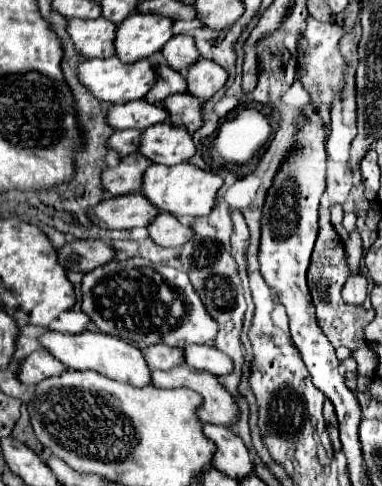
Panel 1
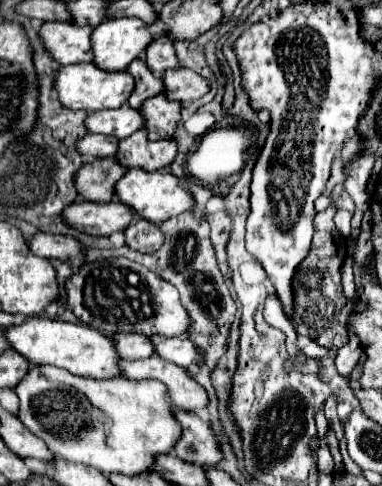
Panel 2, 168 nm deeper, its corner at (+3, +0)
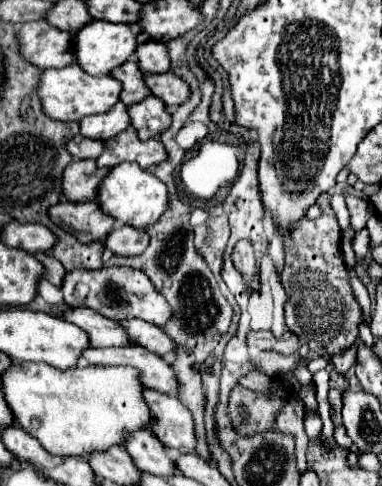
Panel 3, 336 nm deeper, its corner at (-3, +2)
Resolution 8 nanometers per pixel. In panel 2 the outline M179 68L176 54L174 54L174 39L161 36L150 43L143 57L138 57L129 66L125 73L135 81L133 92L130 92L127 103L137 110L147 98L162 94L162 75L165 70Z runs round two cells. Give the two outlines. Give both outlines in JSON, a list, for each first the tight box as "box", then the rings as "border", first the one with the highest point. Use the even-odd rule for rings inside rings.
[{"box":[143,35,179,77],"border":[[[169,35],[152,41],[146,48],[143,59],[149,70],[157,77],[162,77],[165,70],[179,68],[179,61],[174,54],[174,39]]]},{"box":[124,57,162,110],"border":[[[138,57],[129,63],[124,72],[130,74],[135,81],[133,92],[130,92],[127,99],[131,108],[137,110],[145,99],[162,94],[162,77],[157,77],[149,70],[143,57]]]}]

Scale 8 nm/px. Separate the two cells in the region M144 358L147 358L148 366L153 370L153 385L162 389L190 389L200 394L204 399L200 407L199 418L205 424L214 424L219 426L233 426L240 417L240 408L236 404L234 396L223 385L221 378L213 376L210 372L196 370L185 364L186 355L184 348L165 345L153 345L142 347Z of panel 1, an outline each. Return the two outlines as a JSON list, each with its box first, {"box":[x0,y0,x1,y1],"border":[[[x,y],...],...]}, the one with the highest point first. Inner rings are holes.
[{"box":[142,345,186,371],"border":[[[153,345],[142,347],[144,358],[147,358],[148,366],[153,371],[164,371],[175,369],[186,361],[184,348],[165,345]]]},{"box":[153,365,240,426],"border":[[[178,365],[173,370],[153,371],[153,385],[162,389],[190,389],[204,399],[199,418],[205,424],[233,426],[240,417],[240,408],[234,396],[223,385],[221,378],[210,372]]]}]

